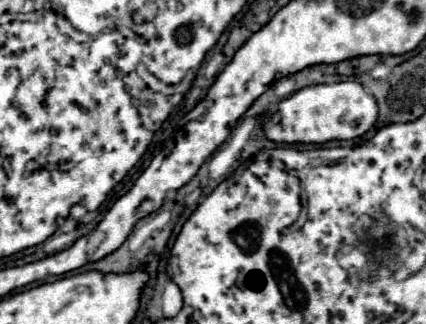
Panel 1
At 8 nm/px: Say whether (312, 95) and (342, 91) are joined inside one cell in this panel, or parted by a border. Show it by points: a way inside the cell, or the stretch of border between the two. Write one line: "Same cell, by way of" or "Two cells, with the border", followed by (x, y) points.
Same cell, by way of (327, 97)

